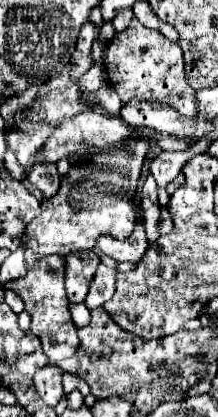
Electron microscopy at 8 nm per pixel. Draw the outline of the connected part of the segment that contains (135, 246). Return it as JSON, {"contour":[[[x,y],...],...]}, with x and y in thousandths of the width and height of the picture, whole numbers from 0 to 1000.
{"contour":[[[628,532],[619,556],[564,580],[518,576],[518,571],[482,571],[482,576],[454,571],[445,585],[454,585],[463,604],[482,604],[491,614],[528,619],[537,628],[638,628],[647,614],[665,609],[665,600],[683,595],[656,532]]]}

